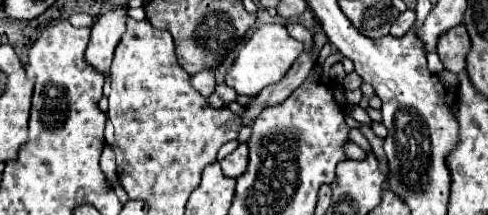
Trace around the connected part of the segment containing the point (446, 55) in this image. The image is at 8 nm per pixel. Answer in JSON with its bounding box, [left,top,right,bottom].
[438,25,470,73]

